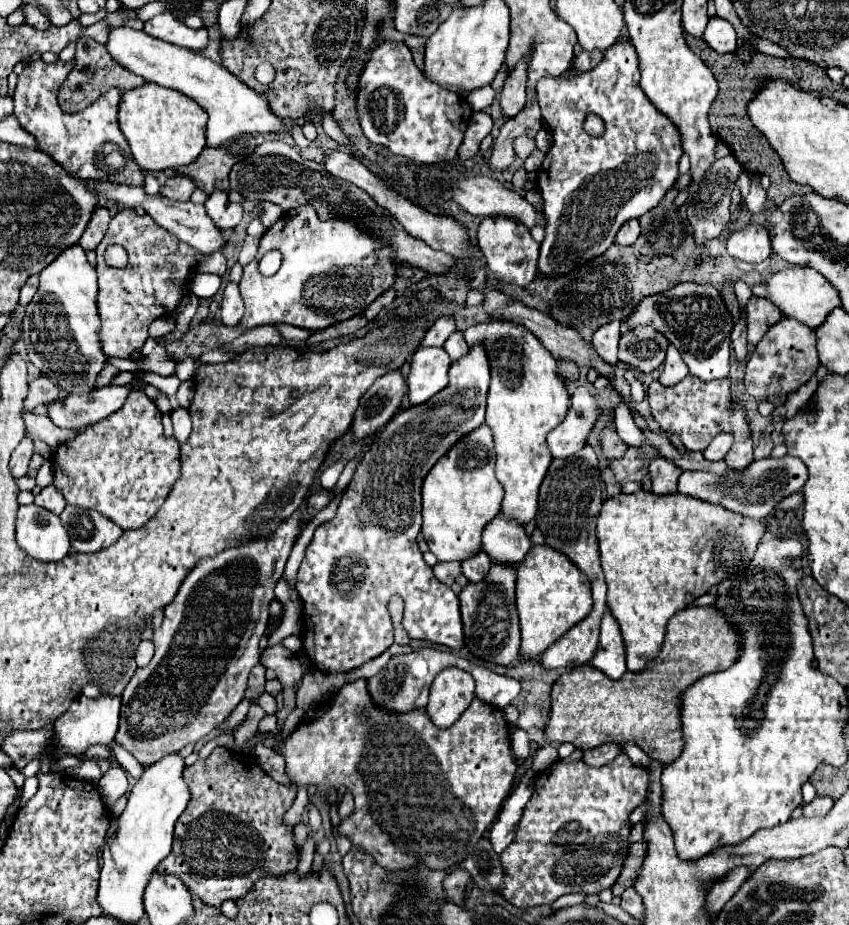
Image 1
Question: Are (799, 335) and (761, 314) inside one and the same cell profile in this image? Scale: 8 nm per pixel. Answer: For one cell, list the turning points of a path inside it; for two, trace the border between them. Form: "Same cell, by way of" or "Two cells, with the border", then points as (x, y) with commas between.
Two cells, with the border (751, 348), (754, 348), (761, 341), (761, 338), (765, 336), (767, 330), (770, 330), (771, 326), (777, 324), (782, 317)

